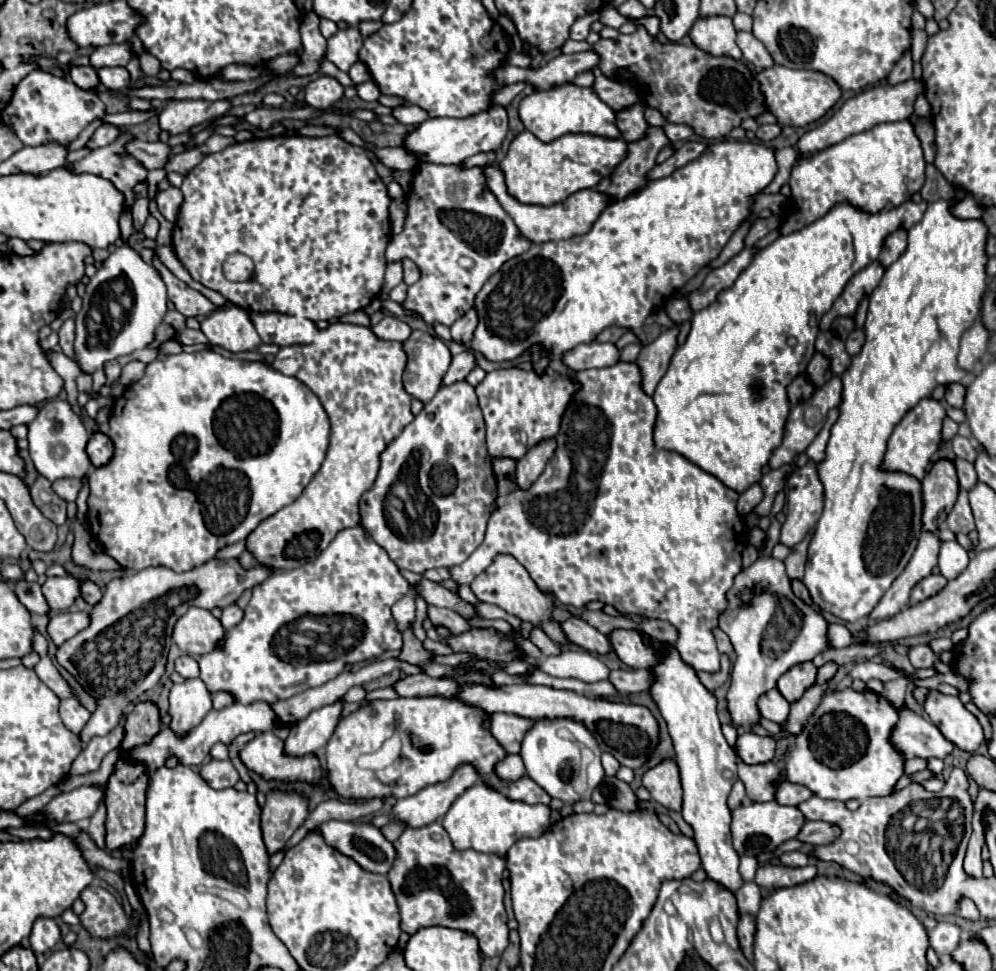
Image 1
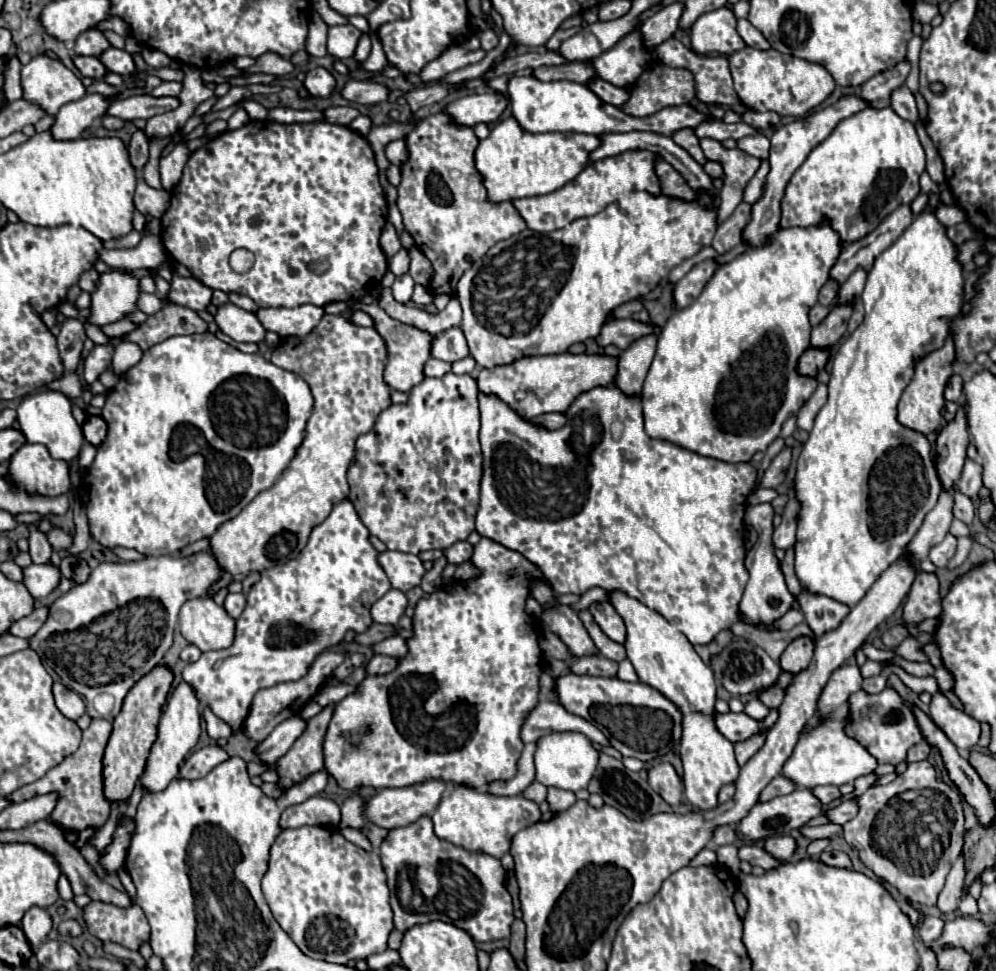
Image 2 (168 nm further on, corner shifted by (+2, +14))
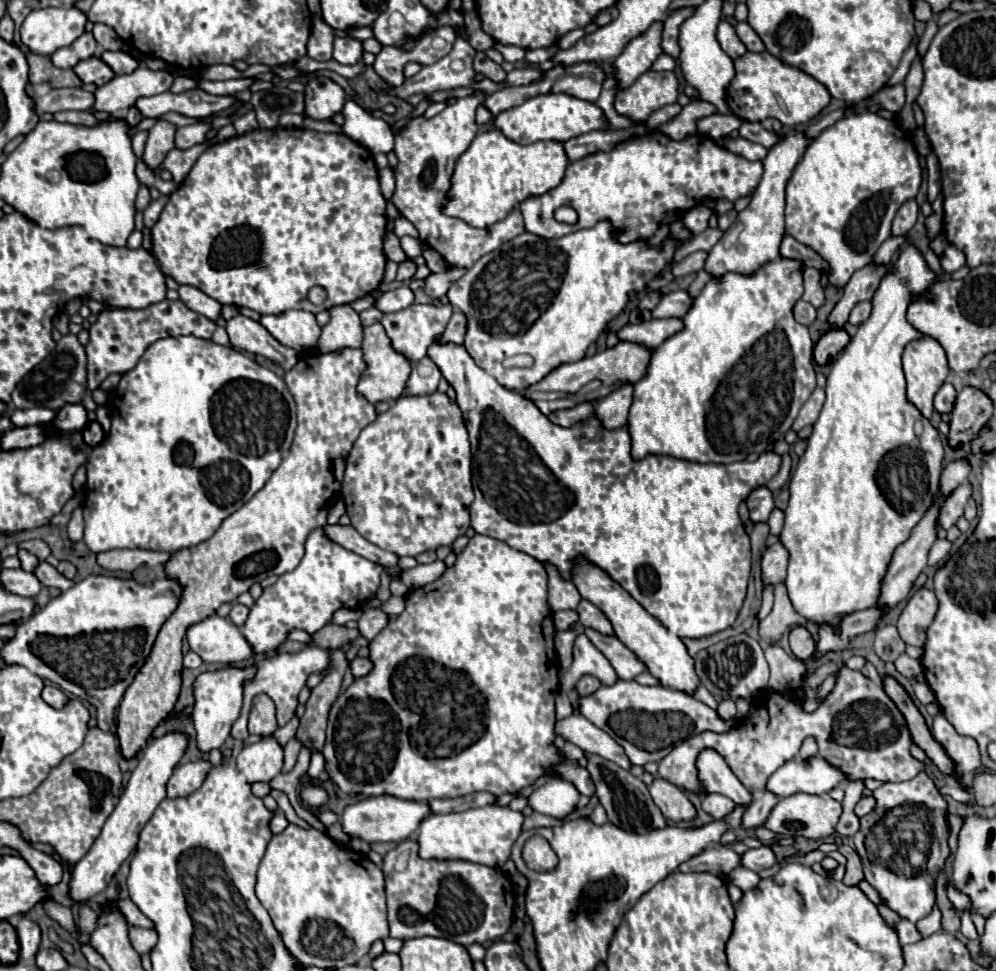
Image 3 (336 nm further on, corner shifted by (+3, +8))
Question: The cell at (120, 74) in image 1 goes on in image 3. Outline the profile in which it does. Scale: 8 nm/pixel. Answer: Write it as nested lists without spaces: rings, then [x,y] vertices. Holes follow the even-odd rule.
[[[105,50],[103,52],[103,62],[111,66],[111,70],[115,74],[131,74],[139,62],[131,56],[131,54],[125,54],[125,52],[111,52],[111,50]]]

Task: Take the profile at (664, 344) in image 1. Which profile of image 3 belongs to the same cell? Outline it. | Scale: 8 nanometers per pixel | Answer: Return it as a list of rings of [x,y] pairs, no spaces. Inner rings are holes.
[[[625,384],[621,388],[617,388],[615,392],[611,392],[609,396],[601,398],[597,402],[595,414],[597,414],[597,420],[603,424],[603,428],[607,428],[607,430],[623,428],[627,424],[631,400],[633,400],[633,386],[631,384]]]

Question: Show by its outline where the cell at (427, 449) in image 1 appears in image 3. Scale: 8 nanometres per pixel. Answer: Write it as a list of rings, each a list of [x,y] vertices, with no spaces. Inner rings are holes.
[[[447,394],[409,396],[395,400],[391,408],[375,418],[355,440],[343,478],[343,502],[351,526],[375,546],[397,556],[417,556],[439,546],[451,546],[469,528],[471,490],[471,448],[461,410]]]

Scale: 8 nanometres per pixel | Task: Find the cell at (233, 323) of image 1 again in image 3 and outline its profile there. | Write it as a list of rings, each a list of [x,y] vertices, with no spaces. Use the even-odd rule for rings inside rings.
[[[235,316],[227,322],[227,334],[233,348],[245,350],[249,354],[261,354],[267,360],[275,362],[283,370],[291,370],[299,362],[299,354],[293,348],[277,342],[259,322],[247,316]]]

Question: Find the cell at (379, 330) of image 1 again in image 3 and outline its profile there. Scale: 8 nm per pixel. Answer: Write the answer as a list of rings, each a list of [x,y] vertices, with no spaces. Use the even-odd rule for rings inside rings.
[[[331,306],[329,310],[329,324],[321,330],[321,336],[313,350],[317,354],[329,354],[343,348],[359,348],[363,326],[359,322],[359,314],[349,306]]]

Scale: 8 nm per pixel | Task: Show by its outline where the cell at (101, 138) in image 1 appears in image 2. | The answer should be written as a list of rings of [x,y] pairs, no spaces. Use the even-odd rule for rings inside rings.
[[[134,94],[126,100],[116,100],[108,106],[106,114],[108,116],[116,116],[116,118],[122,118],[124,122],[130,122],[130,120],[138,120],[138,118],[152,118],[156,114],[162,114],[166,110],[172,110],[178,106],[178,98],[152,98],[148,94]]]

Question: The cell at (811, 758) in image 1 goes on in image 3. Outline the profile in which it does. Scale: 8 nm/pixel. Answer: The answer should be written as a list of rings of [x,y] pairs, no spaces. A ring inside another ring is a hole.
[[[821,756],[811,760],[793,758],[775,770],[767,780],[767,790],[779,798],[807,792],[807,794],[827,794],[831,788],[839,786],[845,780],[837,768],[825,764]]]

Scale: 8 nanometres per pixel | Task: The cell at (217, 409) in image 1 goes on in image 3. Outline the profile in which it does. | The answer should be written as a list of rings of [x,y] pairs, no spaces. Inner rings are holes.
[[[179,336],[179,338],[163,338],[163,340],[157,340],[155,344],[151,344],[145,354],[141,356],[141,360],[137,362],[137,366],[129,372],[123,374],[119,386],[117,386],[117,392],[115,392],[115,398],[111,402],[111,430],[109,430],[109,438],[105,438],[101,444],[93,446],[91,448],[91,454],[89,454],[89,462],[87,462],[87,496],[85,496],[85,502],[83,502],[83,516],[85,516],[85,544],[91,552],[105,552],[105,550],[115,550],[115,548],[143,548],[143,550],[161,550],[161,552],[177,552],[181,548],[189,548],[189,546],[197,546],[201,542],[205,542],[207,538],[211,538],[215,534],[215,530],[219,528],[221,520],[225,520],[225,516],[233,514],[237,508],[241,508],[241,504],[245,504],[245,500],[249,500],[257,488],[263,488],[263,484],[269,480],[269,476],[277,470],[277,466],[281,464],[281,456],[289,450],[291,442],[293,442],[293,434],[295,434],[295,428],[297,428],[297,420],[295,420],[295,412],[297,412],[297,406],[293,404],[293,396],[289,396],[289,390],[285,386],[285,382],[269,368],[263,368],[259,366],[255,360],[251,360],[247,354],[239,352],[239,350],[233,350],[231,346],[219,346],[211,340],[201,340],[201,338],[195,338],[195,336]]]

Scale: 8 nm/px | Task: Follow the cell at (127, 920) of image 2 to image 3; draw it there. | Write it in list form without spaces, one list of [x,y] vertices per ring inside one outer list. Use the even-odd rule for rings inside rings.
[[[131,926],[129,928],[129,938],[131,938],[131,944],[133,944],[137,954],[149,954],[153,950],[153,946],[157,944],[157,932],[147,930],[147,928]]]

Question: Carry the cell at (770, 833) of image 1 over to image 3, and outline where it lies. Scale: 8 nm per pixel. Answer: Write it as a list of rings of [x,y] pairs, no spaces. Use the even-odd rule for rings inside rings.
[[[793,794],[781,798],[777,806],[771,810],[765,828],[777,832],[781,836],[805,836],[805,838],[827,838],[835,834],[835,826],[841,816],[841,802],[827,798],[827,796],[813,796],[813,794]]]

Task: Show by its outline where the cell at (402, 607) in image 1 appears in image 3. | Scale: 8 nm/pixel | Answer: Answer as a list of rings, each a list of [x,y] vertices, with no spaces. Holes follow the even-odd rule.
[[[367,608],[363,610],[361,618],[359,618],[359,634],[367,640],[373,640],[373,636],[377,636],[381,632],[381,628],[385,628],[387,624],[387,614],[377,610],[377,608]]]

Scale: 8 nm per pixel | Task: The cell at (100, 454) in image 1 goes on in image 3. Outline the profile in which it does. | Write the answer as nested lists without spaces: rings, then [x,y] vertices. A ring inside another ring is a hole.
[[[89,422],[89,424],[81,430],[81,434],[83,434],[85,444],[91,446],[91,448],[97,446],[97,444],[101,444],[101,440],[105,438],[105,432],[103,432],[103,428],[101,428],[99,422]]]

